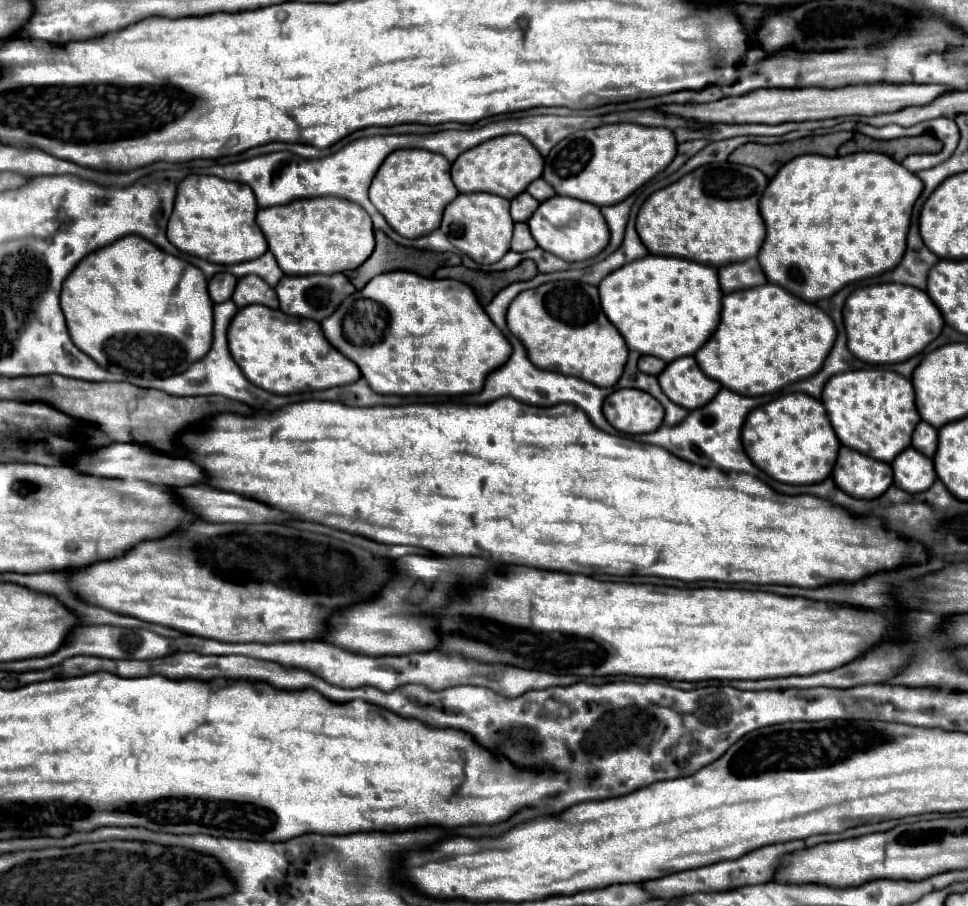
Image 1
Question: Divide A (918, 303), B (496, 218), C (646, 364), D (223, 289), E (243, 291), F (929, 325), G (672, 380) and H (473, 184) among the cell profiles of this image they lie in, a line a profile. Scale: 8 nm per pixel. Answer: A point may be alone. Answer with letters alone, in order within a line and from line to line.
A F
B
C
D
E
G
H

